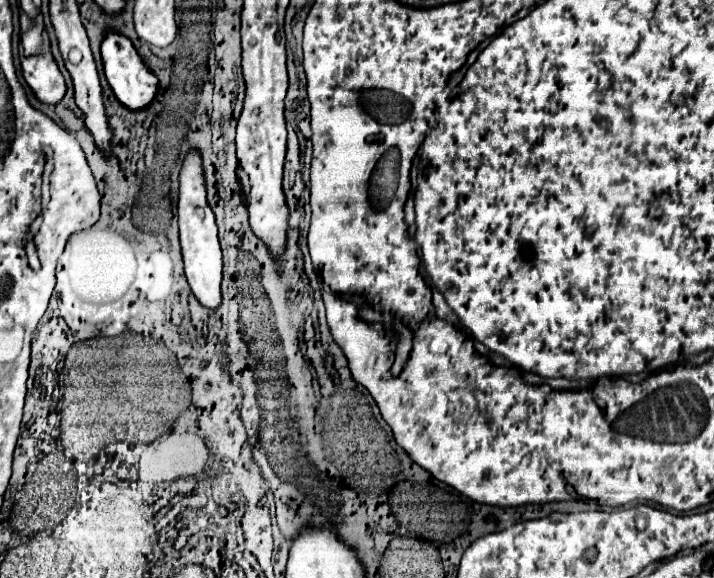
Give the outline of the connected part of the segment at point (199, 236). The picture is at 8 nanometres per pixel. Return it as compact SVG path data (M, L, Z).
M192 150L184 158L184 166L180 172L180 198L178 198L178 220L180 220L180 244L184 256L184 270L188 284L198 298L198 302L210 310L216 310L222 302L220 282L222 282L222 252L218 242L218 228L214 222L214 214L206 202L206 188L202 176L202 158L196 150Z

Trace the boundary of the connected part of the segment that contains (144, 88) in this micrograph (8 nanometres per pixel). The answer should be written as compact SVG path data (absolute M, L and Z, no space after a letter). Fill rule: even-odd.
M108 32L104 42L102 42L102 60L104 60L104 70L110 88L114 90L116 98L132 112L144 110L152 104L156 92L158 92L158 78L156 74L150 72L150 68L142 62L138 52L134 50L132 42L126 36L120 36L116 32Z

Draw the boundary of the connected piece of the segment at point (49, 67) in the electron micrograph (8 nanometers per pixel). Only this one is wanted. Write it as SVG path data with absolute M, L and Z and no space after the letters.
M52 56L24 58L22 76L24 76L26 84L32 88L34 96L44 104L56 106L66 94L64 78Z

